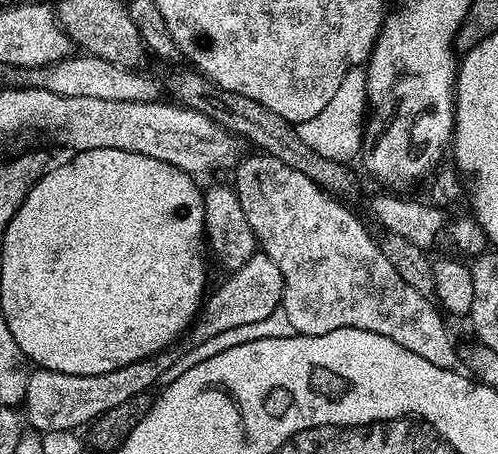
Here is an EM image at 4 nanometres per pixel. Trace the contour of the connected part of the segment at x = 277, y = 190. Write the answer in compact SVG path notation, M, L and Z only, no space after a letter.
M246 155L236 165L235 191L243 206L243 214L247 214L247 222L257 235L260 251L269 255L271 262L279 266L279 274L283 274L285 289L281 308L287 318L291 318L291 326L295 326L297 333L322 336L331 334L331 330L344 328L371 330L371 334L383 334L391 338L391 342L399 342L399 346L411 350L411 354L427 358L431 366L456 369L459 348L457 352L445 329L446 317L432 299L423 297L418 290L403 282L395 267L383 256L378 241L369 237L360 218L351 209L344 208L340 199L330 196L315 182L311 182L307 174L299 174L299 170L287 166L287 162L274 156L253 155L257 156Z

